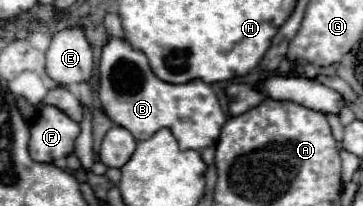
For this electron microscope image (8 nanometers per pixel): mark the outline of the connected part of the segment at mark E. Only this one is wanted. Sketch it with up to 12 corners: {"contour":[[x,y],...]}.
{"contour":[[79,28],[51,38],[47,74],[61,86],[89,82],[93,54]]}

